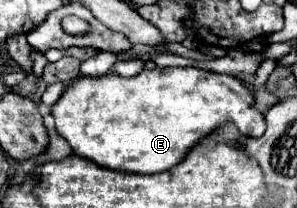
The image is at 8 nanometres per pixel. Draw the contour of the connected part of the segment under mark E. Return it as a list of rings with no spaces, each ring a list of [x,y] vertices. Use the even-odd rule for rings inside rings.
[[[167,67],[167,69],[143,69],[139,75],[127,79],[121,77],[117,73],[109,73],[109,75],[101,75],[101,77],[79,77],[75,81],[69,83],[69,87],[63,91],[63,95],[59,97],[59,101],[53,105],[51,115],[55,117],[55,129],[57,133],[71,145],[73,153],[93,161],[95,165],[103,167],[103,169],[113,169],[113,171],[123,171],[123,173],[137,173],[137,175],[153,175],[153,173],[161,173],[163,169],[171,169],[173,165],[177,165],[177,161],[181,161],[181,157],[185,157],[185,151],[189,151],[201,137],[205,137],[205,133],[211,133],[217,125],[223,125],[227,121],[235,123],[237,129],[247,135],[247,137],[261,137],[261,133],[265,133],[265,117],[253,107],[253,93],[249,89],[249,85],[245,85],[241,79],[233,77],[233,75],[219,75],[219,73],[211,73],[205,69],[195,69],[195,67]]]

